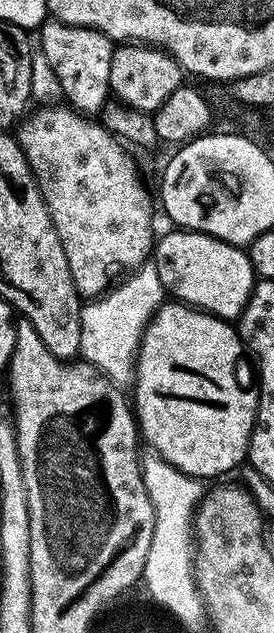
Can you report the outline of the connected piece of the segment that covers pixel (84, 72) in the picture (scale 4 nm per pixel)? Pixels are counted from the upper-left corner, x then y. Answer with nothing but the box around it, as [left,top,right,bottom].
[39,17,115,117]

